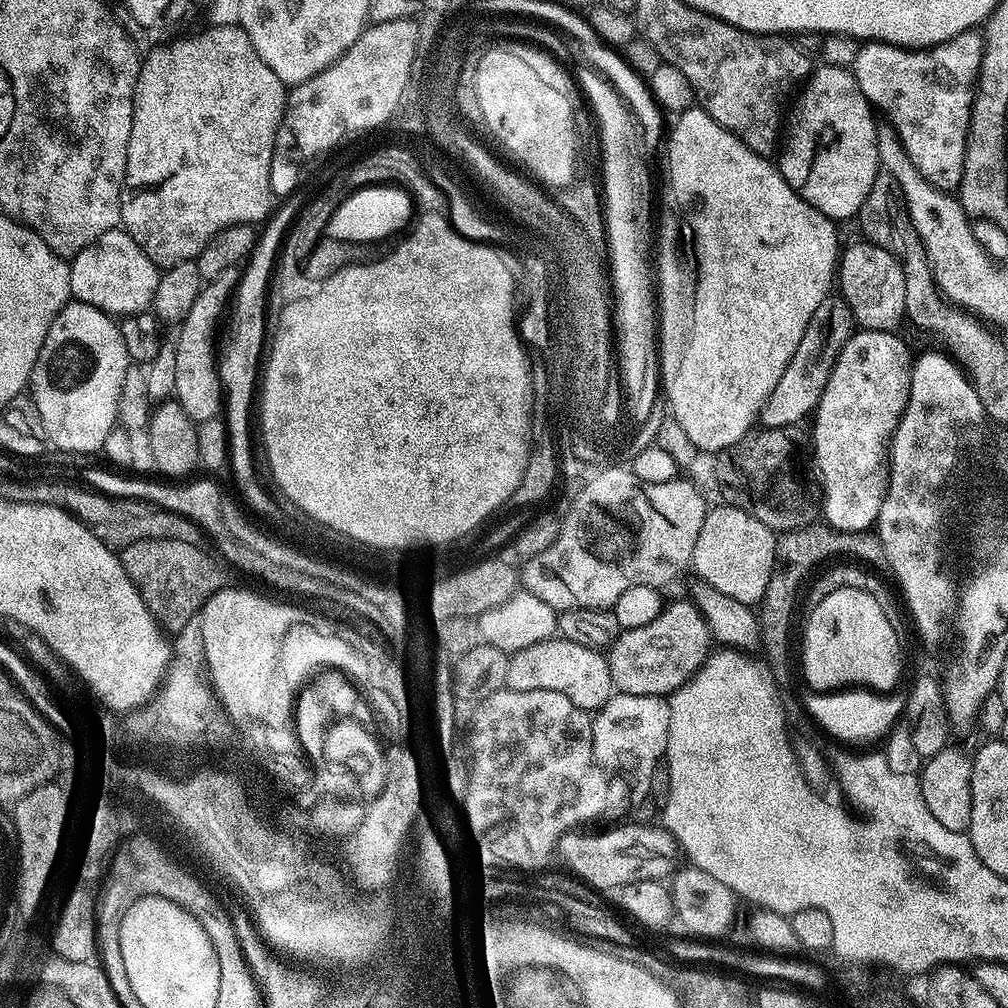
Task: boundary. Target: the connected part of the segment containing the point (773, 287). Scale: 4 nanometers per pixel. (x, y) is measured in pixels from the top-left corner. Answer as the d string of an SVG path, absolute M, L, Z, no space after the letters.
M693 106L687 112L679 113L675 120L676 125L673 128L671 125L666 136L666 155L672 159L672 184L676 184L676 196L680 196L694 230L696 253L700 260L700 296L696 304L696 336L692 336L692 348L688 348L684 368L680 368L680 376L676 379L674 390L666 400L668 404L672 404L671 419L678 421L682 430L686 430L690 442L694 442L694 446L701 453L719 454L753 431L754 425L760 419L760 411L766 398L770 398L774 386L778 386L778 378L782 378L786 366L790 366L790 358L794 358L794 350L798 350L798 342L802 342L802 334L806 334L806 326L810 326L814 310L818 310L818 306L822 306L822 302L833 291L834 277L838 272L837 225L817 208L807 204L787 184L775 163L769 162L757 152L751 152L734 133L727 132L718 122L714 122L714 118L710 118L710 114L703 108Z

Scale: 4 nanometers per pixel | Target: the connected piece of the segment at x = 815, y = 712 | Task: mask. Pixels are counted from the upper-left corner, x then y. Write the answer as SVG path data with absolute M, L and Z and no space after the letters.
M853 686L839 693L840 700L812 698L816 700L809 702L806 712L832 740L836 739L834 741L841 745L872 744L875 740L883 741L901 717L905 715L906 700L903 695L899 696L898 693L899 691L896 690L873 692L866 688Z

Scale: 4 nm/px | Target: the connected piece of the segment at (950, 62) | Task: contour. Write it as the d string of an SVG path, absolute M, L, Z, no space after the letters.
M976 30L954 34L954 38L945 44L936 44L932 48L899 48L897 44L868 42L861 47L850 69L856 76L862 94L866 94L868 103L873 109L879 110L882 116L884 111L883 119L896 131L914 166L937 188L956 190L960 187L972 113L972 95L976 93L976 79L980 73L983 53L984 37Z

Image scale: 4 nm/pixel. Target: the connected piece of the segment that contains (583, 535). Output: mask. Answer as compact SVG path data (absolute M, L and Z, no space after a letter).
M613 471L604 473L600 479L592 481L591 487L584 492L581 502L581 508L576 510L576 516L572 517L567 523L560 523L560 533L554 543L549 548L542 550L532 560L523 561L522 567L522 584L531 596L542 598L544 602L557 610L571 610L576 608L593 608L610 610L618 602L618 597L625 590L631 590L634 586L654 586L663 589L664 584L671 580L676 580L680 572L688 572L692 566L692 556L696 552L696 543L700 541L700 532L704 528L704 520L708 517L710 504L704 501L704 496L688 480L677 478L666 482L665 484L644 484L635 474L629 475L627 472Z

